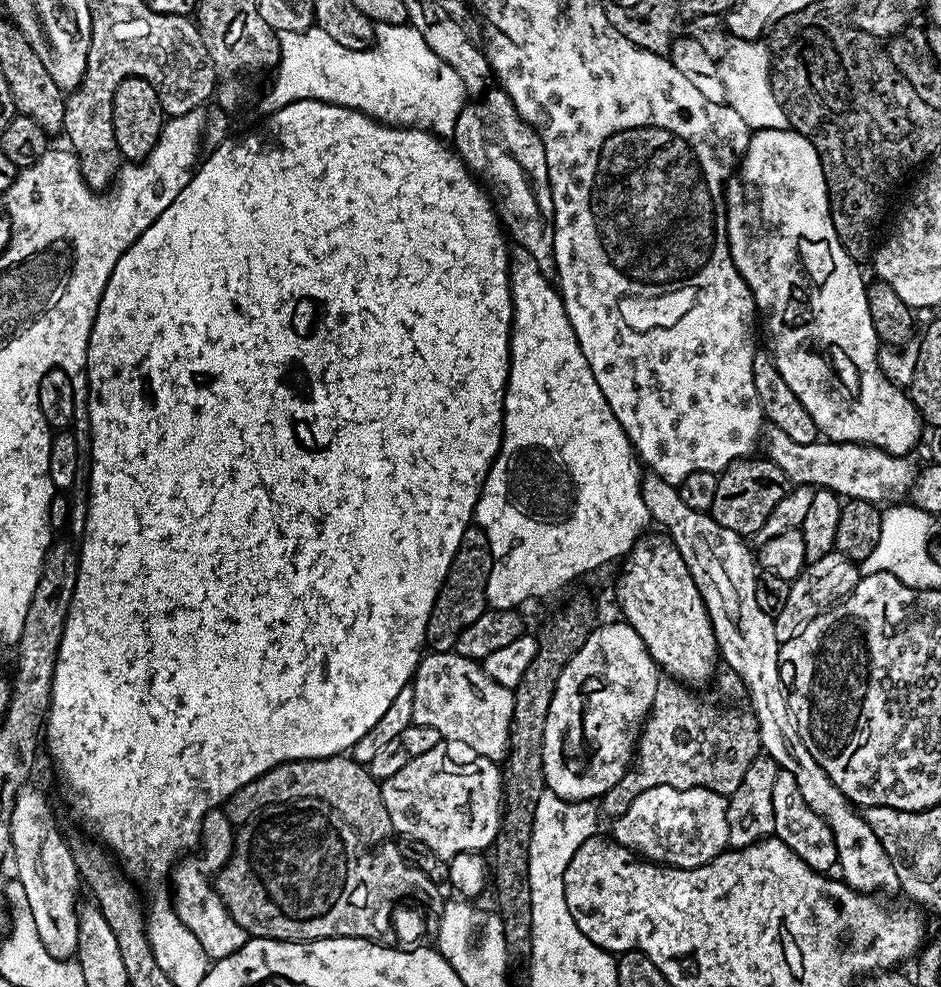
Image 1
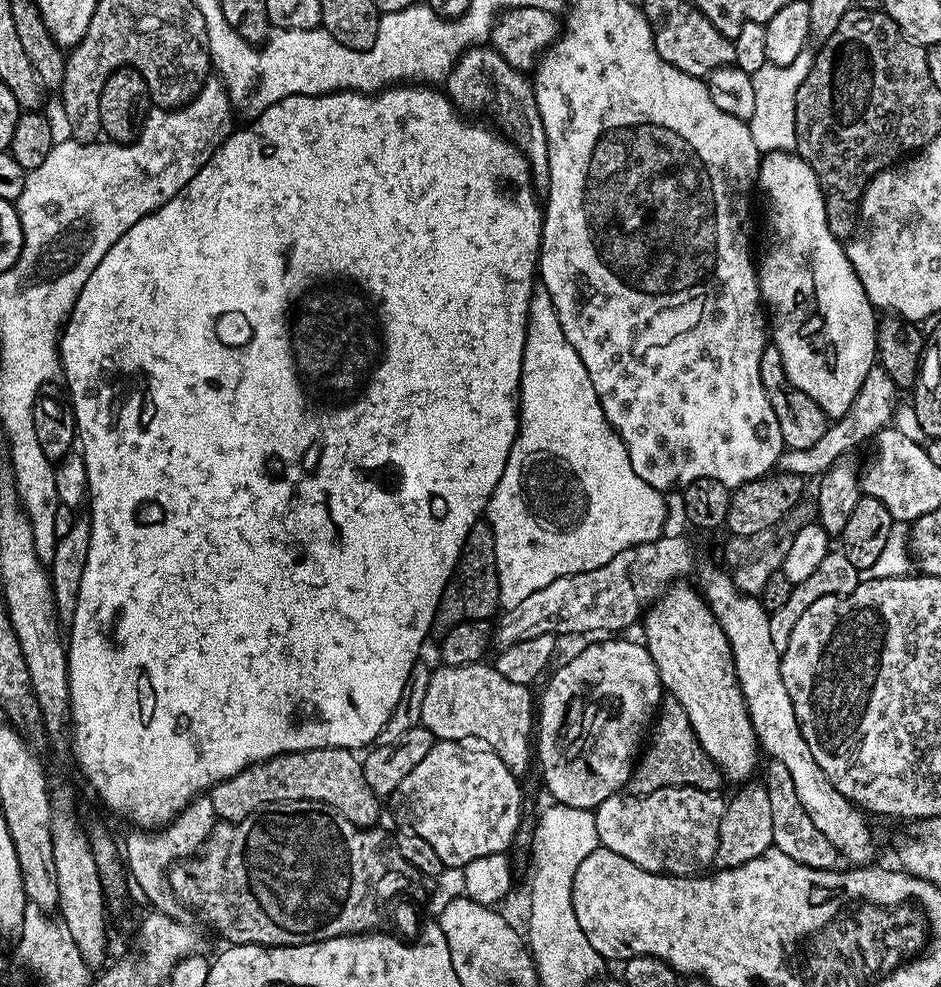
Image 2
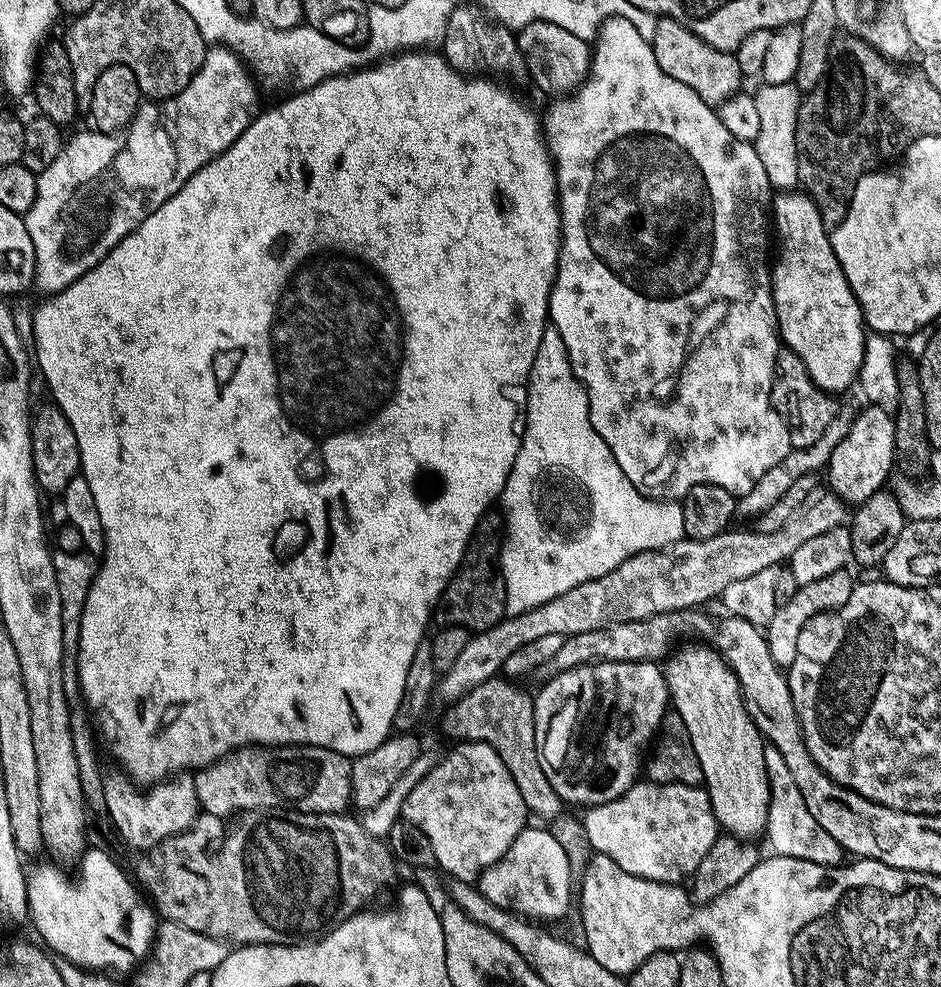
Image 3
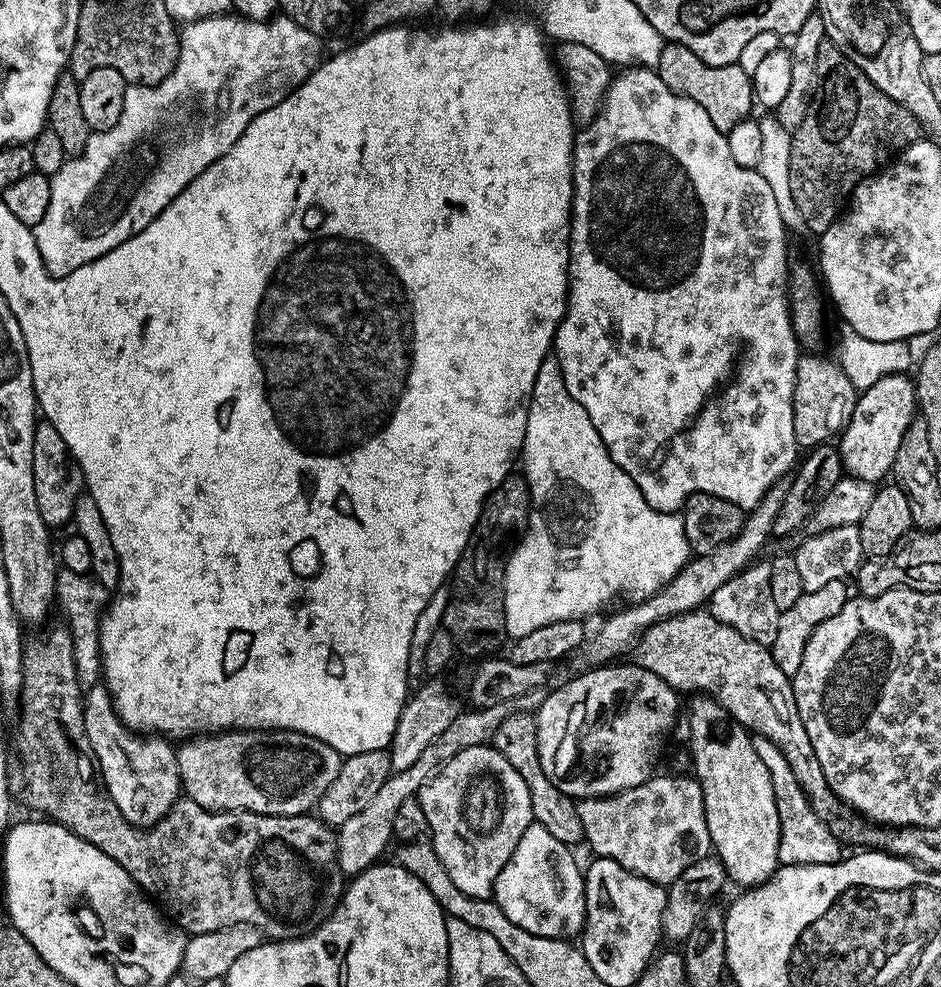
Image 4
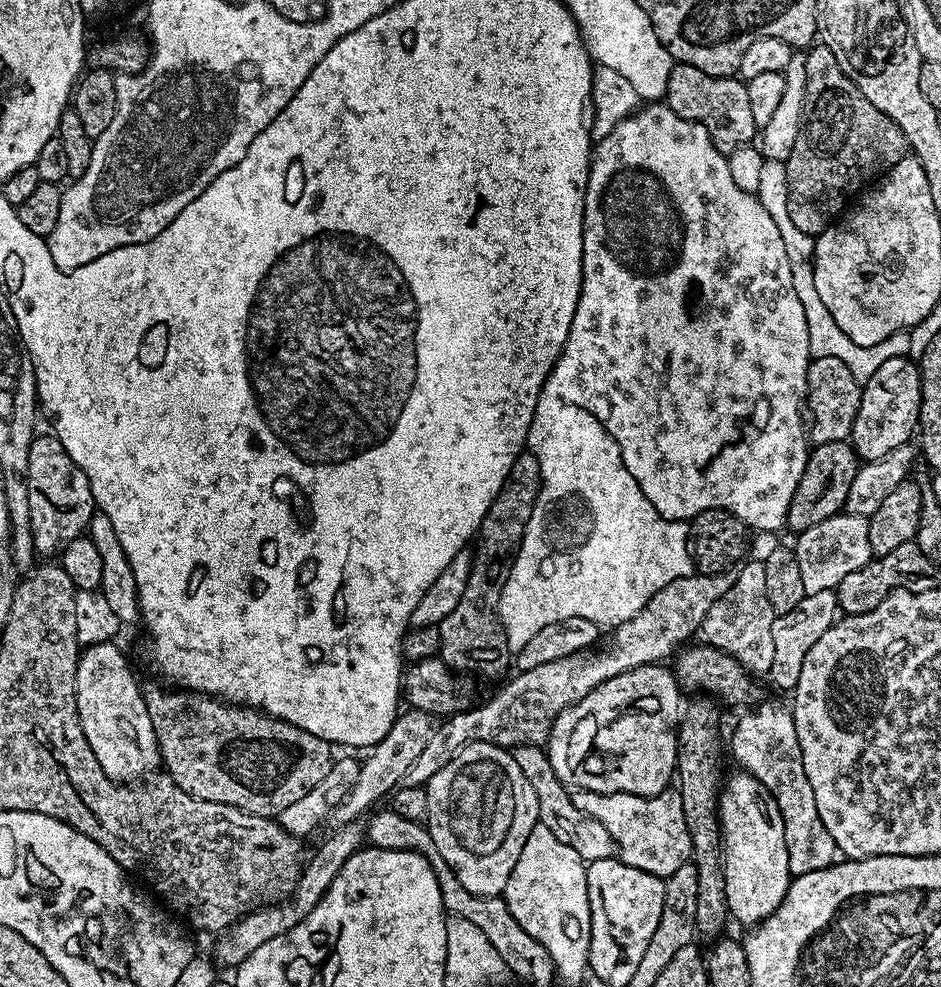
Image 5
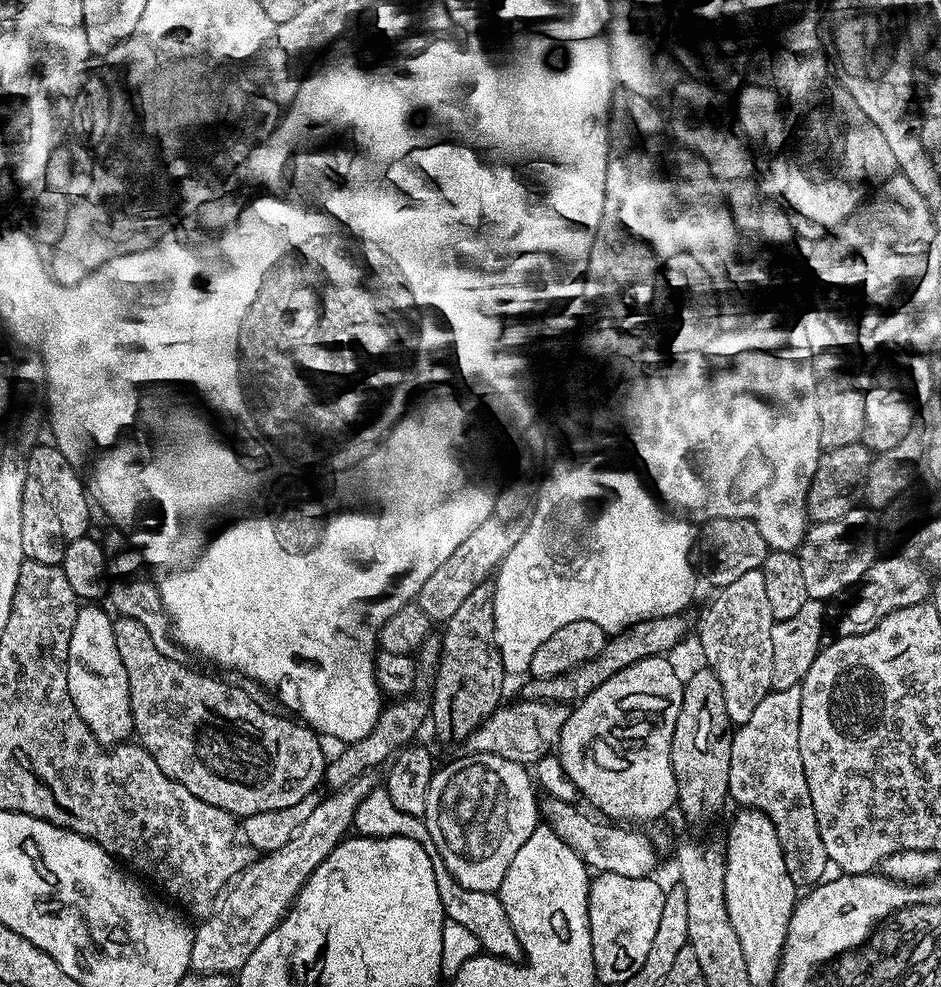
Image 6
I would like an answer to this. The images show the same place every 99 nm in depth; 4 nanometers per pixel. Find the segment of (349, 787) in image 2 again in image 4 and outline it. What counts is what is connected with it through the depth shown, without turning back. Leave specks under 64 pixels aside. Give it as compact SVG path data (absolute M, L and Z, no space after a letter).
M225 730L188 738L181 744L184 745L176 748L176 757L183 795L213 812L239 810L267 816L303 816L311 813L319 805L322 794L330 790L330 782L338 778L342 763L340 753L326 746L326 742L301 732Z

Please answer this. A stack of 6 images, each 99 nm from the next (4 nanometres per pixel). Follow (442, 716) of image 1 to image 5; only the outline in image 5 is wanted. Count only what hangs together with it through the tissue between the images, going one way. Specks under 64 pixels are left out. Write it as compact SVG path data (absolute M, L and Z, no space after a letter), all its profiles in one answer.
M517 744L514 755L522 774L526 774L526 782L530 782L534 789L534 798L538 798L539 823L543 828L550 830L550 834L554 834L554 838L558 838L562 846L570 846L570 850L586 862L613 859L614 845L610 834L602 826L602 822L574 806L569 785L561 782L558 774L554 774L554 766L550 766L547 751L535 744Z

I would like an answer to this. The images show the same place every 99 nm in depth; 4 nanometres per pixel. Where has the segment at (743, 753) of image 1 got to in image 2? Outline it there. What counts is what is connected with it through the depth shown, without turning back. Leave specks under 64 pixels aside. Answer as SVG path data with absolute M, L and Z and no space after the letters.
M665 695L654 717L654 727L647 737L646 747L635 761L632 777L628 779L626 785L627 791L634 796L644 796L652 791L662 790L663 787L716 790L719 789L719 784L722 784L720 770L706 754L706 750L702 750L690 726L690 718L686 718L686 710L680 708L680 704L673 696Z

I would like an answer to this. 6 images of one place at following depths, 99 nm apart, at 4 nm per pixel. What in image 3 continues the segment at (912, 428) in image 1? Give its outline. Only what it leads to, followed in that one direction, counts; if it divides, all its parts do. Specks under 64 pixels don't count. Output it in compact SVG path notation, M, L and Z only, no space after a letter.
M784 190L773 199L770 209L771 215L774 217L774 236L780 239L780 245L775 245L774 259L771 261L772 270L772 293L774 294L774 306L776 307L776 325L780 328L780 339L783 347L789 348L794 354L798 354L798 358L802 358L802 362L806 366L806 370L810 370L810 378L822 389L823 392L831 392L833 394L841 394L848 387L857 383L860 375L860 367L863 364L864 345L866 337L866 325L864 315L858 306L858 302L854 298L854 294L850 290L850 282L846 282L846 274L842 274L842 266L838 262L838 258L832 249L829 229L825 228L820 211L816 208L816 203L812 197L800 190Z

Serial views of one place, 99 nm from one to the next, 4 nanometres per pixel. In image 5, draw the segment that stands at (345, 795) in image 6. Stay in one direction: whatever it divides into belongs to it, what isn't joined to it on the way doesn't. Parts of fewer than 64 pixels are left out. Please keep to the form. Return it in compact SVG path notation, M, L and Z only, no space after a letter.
M409 707L407 711L401 711L397 715L386 734L386 738L382 738L377 744L373 744L370 751L365 755L369 756L363 757L358 782L354 782L350 794L331 814L330 820L333 825L357 821L362 816L360 814L366 811L371 804L382 799L384 795L387 797L403 781L406 773L417 762L419 754L425 749L433 734L434 720L428 713L417 708Z

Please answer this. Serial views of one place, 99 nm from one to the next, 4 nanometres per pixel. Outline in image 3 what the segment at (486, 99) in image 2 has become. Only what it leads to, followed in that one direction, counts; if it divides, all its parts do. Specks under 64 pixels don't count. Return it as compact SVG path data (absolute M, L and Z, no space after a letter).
M457 3L453 7L452 13L448 16L442 55L451 68L465 74L491 74L496 78L513 76L514 79L523 81L529 79L527 62L516 44L513 29L496 23L491 16L476 6L471 8L468 4Z

